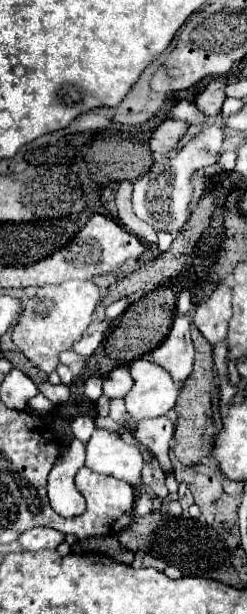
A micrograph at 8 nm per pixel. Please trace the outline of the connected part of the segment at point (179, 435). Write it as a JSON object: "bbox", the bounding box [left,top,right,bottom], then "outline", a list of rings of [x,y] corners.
{"bbox":[175,330,221,466],"outline":[[[191,330],[193,342],[195,342],[195,366],[191,376],[185,380],[185,386],[181,388],[181,394],[175,404],[177,412],[177,428],[175,428],[175,456],[183,466],[195,466],[201,462],[205,454],[211,454],[213,450],[213,438],[221,432],[221,416],[219,416],[219,392],[215,386],[215,374],[213,374],[213,354],[211,344],[195,330]]]}

